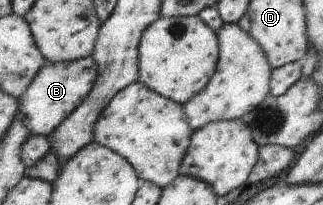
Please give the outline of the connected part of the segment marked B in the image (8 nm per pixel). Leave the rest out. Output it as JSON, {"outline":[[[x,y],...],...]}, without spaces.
{"outline":[[[92,57],[66,63],[52,63],[42,68],[20,98],[21,122],[29,129],[32,136],[21,149],[21,160],[28,171],[36,167],[50,152],[50,137],[81,107],[83,101],[93,91],[97,83],[99,69]]]}

